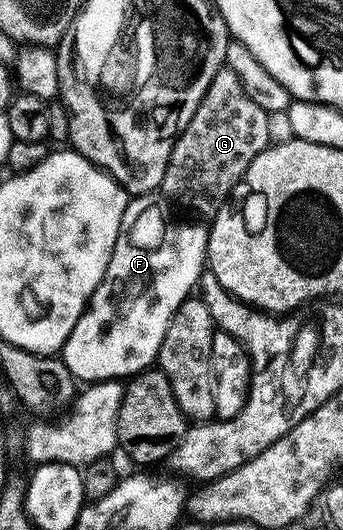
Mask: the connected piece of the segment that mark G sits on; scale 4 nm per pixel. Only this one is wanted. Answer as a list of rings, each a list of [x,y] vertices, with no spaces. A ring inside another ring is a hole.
[[[227,66],[220,68],[218,74],[214,74],[210,86],[206,86],[206,94],[202,102],[198,102],[194,118],[190,118],[190,122],[176,136],[176,145],[172,148],[170,162],[164,175],[163,195],[169,201],[177,200],[184,208],[193,208],[196,212],[215,213],[227,201],[224,199],[227,198],[228,192],[237,191],[250,162],[254,162],[256,155],[269,147],[269,144],[268,113],[262,110],[262,106],[258,106],[258,102],[254,102],[254,98],[250,98],[250,94],[246,94],[234,70]]]

